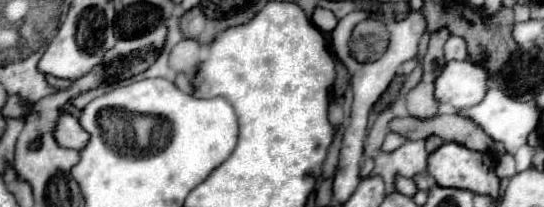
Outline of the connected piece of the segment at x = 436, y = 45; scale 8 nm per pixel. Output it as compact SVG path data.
M445 28L439 30L439 32L435 32L435 34L431 34L427 58L439 58L441 60L441 56L443 56L443 44L447 42L447 38L449 38L449 32Z

